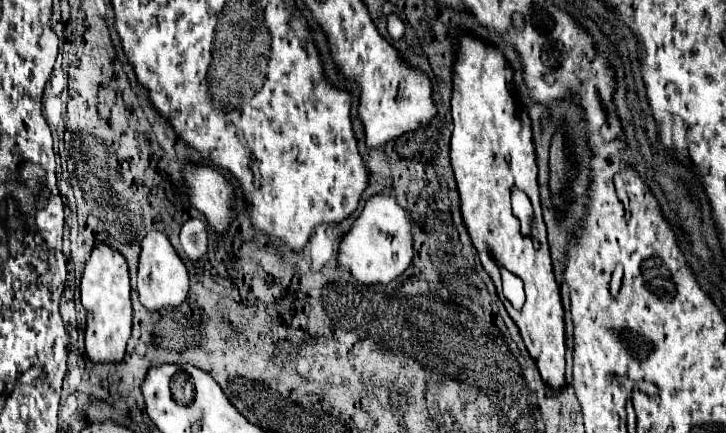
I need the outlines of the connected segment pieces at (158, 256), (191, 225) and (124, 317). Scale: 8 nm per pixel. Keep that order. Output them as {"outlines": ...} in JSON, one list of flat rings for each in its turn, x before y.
{"outlines":[[[149,232,141,242,137,292,139,292,139,302,145,306,147,312,157,312,161,308,181,306,187,298,187,292,189,292,187,270,185,270,181,258,177,256,175,248,171,246,169,238,163,232]],[[191,219,181,228,181,244,189,260,199,260,208,252,207,225,199,219]],[[95,244,81,278,81,302,85,308,85,348,93,362,119,364,131,338,131,284,125,258,105,244]]]}

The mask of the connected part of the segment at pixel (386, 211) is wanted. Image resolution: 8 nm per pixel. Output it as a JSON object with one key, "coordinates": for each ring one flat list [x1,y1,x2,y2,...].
{"coordinates":[[387,194,371,196,365,202,359,218,353,222,351,230,339,240,337,252,339,270,347,270,355,282,363,286,391,282,411,264,413,258,413,238,409,232,407,212,397,204,395,198]]}

